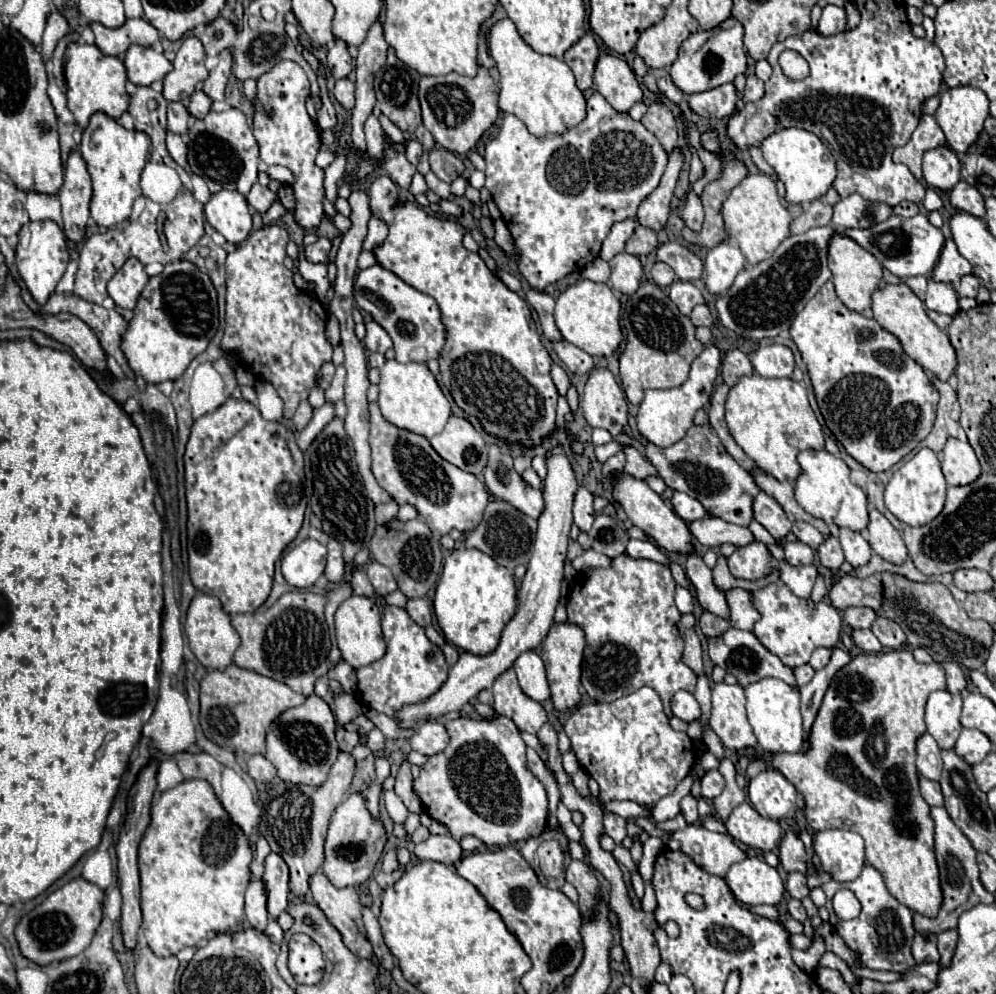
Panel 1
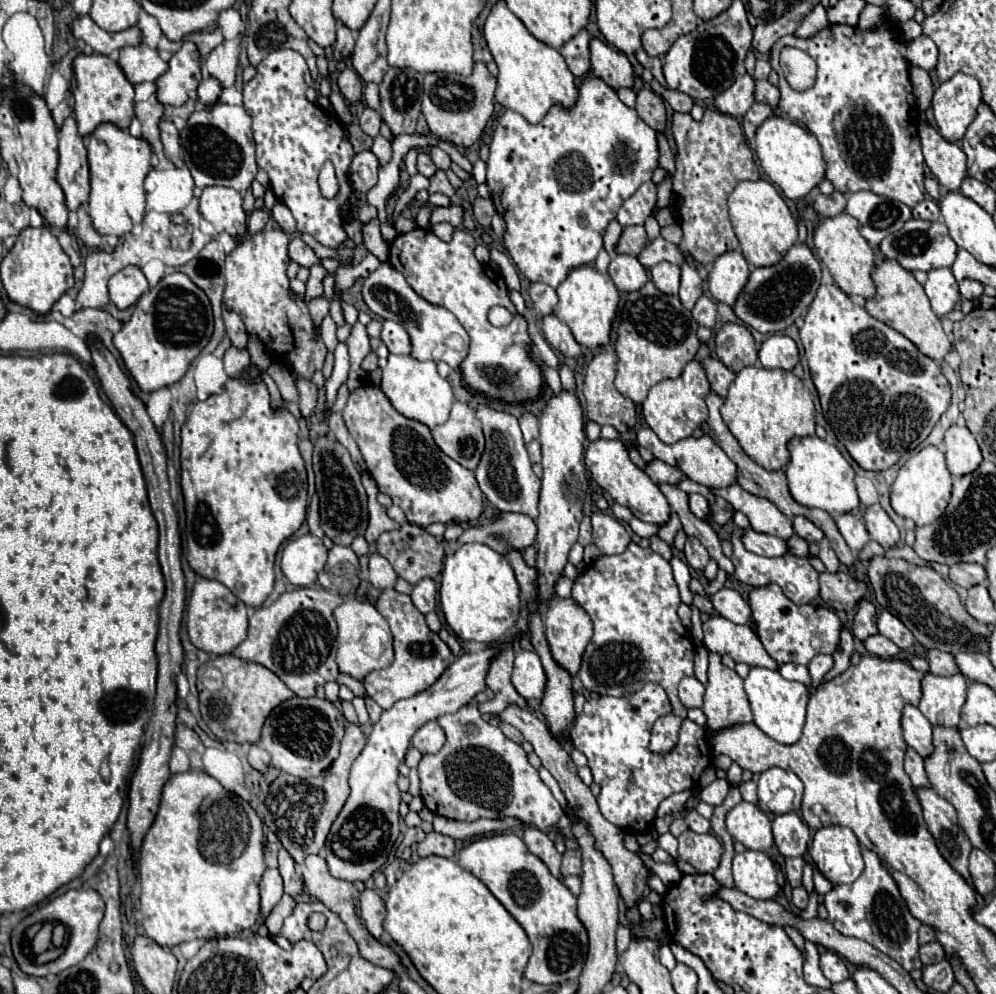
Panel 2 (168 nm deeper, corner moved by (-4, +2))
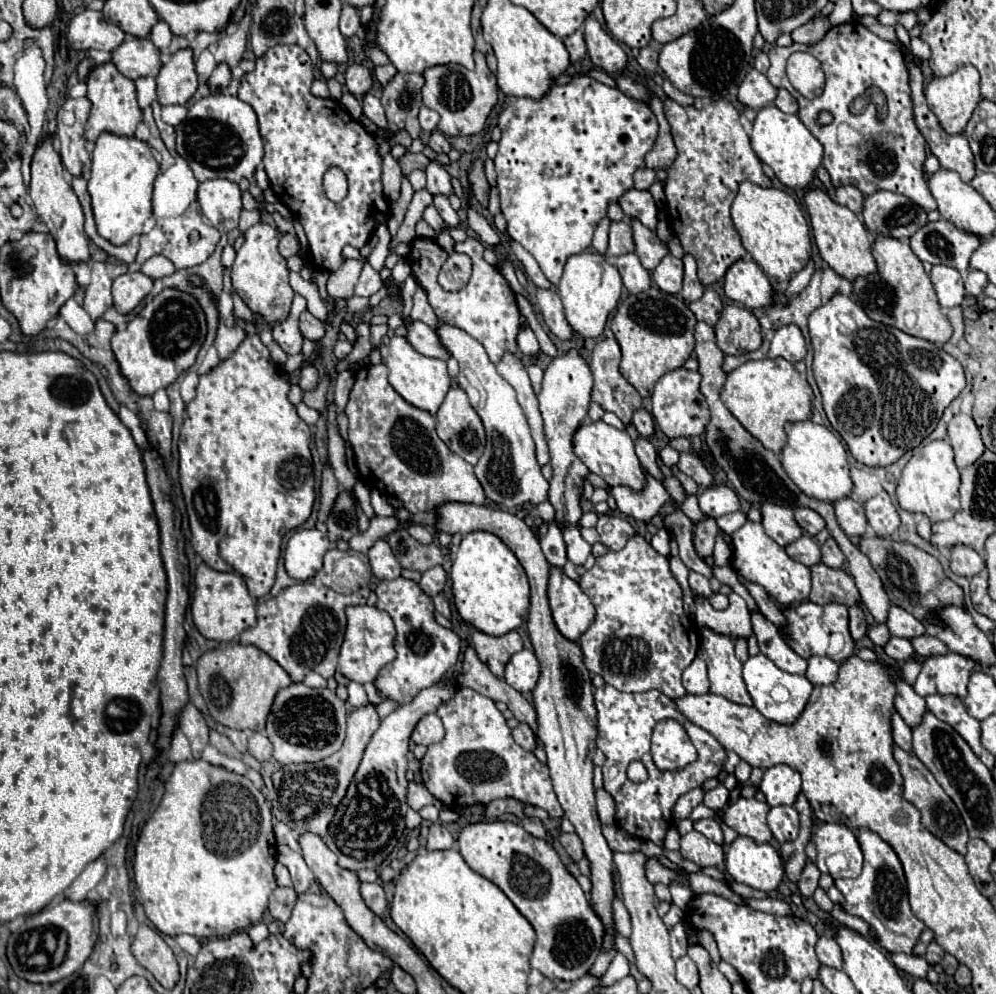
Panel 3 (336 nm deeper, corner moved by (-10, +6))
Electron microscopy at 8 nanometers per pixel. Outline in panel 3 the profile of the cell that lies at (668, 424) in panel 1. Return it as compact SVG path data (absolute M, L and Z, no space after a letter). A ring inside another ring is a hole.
M685 367L669 371L657 381L653 397L651 397L651 403L653 403L651 413L655 423L667 437L695 437L705 431L711 415L699 385L701 385L701 373L689 371Z

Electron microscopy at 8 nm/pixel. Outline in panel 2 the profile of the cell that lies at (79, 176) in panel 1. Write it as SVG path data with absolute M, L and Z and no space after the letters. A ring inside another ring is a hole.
M67 117L59 129L59 167L57 183L65 193L67 207L75 211L89 197L89 165L83 137L77 133L77 123Z

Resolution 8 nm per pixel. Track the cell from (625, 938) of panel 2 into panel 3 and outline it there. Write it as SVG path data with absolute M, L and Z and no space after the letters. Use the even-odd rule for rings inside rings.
M615 897L615 901L613 901L613 913L615 913L615 927L617 927L619 935L629 937L631 935L631 919L619 897Z

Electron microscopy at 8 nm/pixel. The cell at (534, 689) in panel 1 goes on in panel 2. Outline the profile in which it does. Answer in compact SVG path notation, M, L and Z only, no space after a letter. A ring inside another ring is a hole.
M519 651L515 657L515 667L511 675L511 683L515 691L525 699L541 699L545 687L545 671L541 659L535 651Z

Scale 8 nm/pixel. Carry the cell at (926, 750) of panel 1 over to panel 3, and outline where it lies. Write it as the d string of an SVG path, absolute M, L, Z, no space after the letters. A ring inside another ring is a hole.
M905 681L897 683L897 697L895 697L895 709L903 717L903 721L909 727L917 727L927 713L927 703L923 697L919 697L911 685Z

